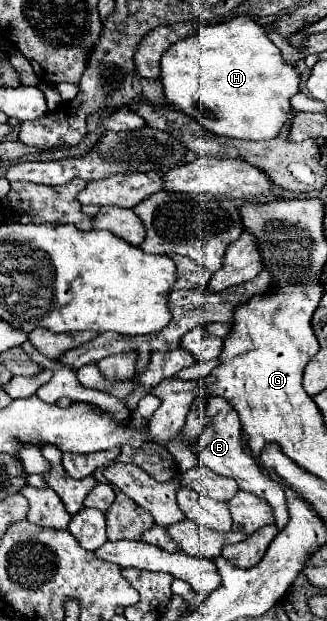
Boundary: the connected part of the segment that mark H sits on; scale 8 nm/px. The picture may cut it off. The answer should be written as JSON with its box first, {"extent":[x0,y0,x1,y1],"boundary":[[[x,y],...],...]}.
{"extent":[161,16,301,140],"boundary":[[[237,16],[221,24],[205,26],[197,34],[175,42],[161,58],[161,80],[167,100],[177,104],[183,114],[195,118],[205,130],[227,138],[271,140],[291,120],[289,100],[299,92],[301,72],[283,60],[281,50],[269,40],[263,26],[249,16]]]}

